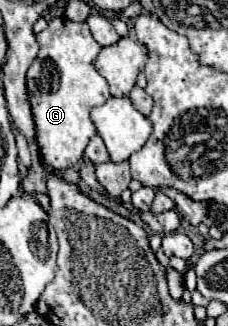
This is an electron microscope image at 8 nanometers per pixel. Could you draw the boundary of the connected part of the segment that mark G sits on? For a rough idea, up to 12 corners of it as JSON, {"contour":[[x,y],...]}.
{"contour":[[50,20],[26,74],[48,170],[82,160],[110,98],[86,22]]}

